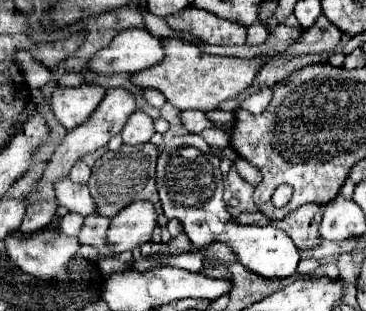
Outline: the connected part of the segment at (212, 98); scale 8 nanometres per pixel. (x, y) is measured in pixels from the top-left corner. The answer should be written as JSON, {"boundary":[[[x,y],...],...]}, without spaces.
{"boundary":[[[166,39],[166,59],[158,63],[158,67],[150,67],[146,71],[134,73],[134,83],[140,87],[152,87],[164,93],[164,97],[178,109],[198,109],[198,111],[214,111],[222,101],[234,99],[242,95],[248,87],[252,87],[254,77],[264,67],[264,59],[236,59],[236,57],[220,57],[200,53],[196,45],[182,39]]]}

